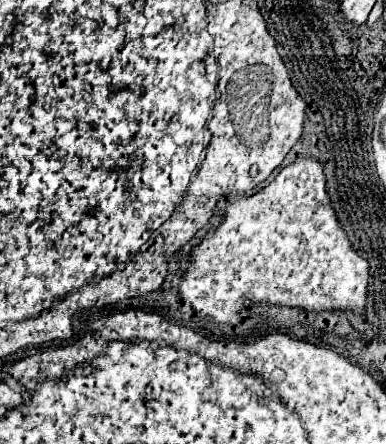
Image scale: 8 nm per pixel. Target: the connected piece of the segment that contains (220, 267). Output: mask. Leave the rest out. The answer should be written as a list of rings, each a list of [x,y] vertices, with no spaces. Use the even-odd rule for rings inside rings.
[[[298,158],[258,194],[226,202],[220,226],[210,238],[204,238],[196,246],[192,258],[188,270],[180,276],[180,294],[192,304],[198,316],[210,318],[212,322],[236,324],[242,318],[240,314],[256,302],[300,306],[308,312],[350,310],[358,316],[364,314],[368,262],[350,248],[350,242],[334,216],[326,194],[326,178],[318,160]]]

